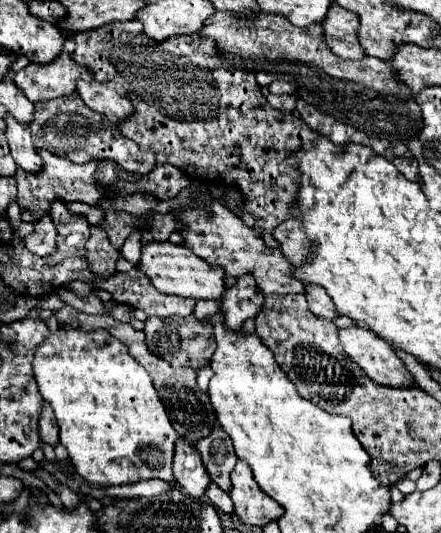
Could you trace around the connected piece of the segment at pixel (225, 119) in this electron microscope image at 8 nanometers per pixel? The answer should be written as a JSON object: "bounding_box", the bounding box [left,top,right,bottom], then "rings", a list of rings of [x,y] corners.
{"bounding_box":[65,20,319,232],"rings":[[[129,20],[125,24],[113,22],[97,30],[77,32],[65,40],[65,50],[73,56],[73,60],[77,60],[77,64],[91,68],[97,82],[105,84],[107,80],[117,80],[117,84],[127,88],[135,114],[125,120],[119,130],[123,136],[135,140],[143,150],[155,152],[157,164],[177,166],[191,178],[191,182],[223,186],[229,190],[237,188],[247,196],[245,208],[263,232],[273,232],[287,220],[289,206],[297,194],[297,168],[293,168],[293,152],[301,148],[303,140],[317,140],[319,134],[301,118],[271,108],[267,98],[259,94],[255,72],[245,70],[243,66],[225,64],[219,58],[217,44],[213,44],[209,36],[181,34],[157,42],[149,40],[149,36],[141,32],[139,20]]]}

